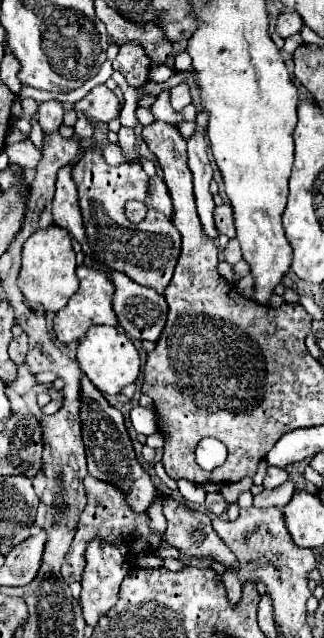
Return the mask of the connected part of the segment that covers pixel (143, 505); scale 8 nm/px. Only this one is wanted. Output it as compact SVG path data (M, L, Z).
M82 376L80 418L82 418L82 438L86 446L86 456L88 456L88 474L94 478L100 478L102 482L114 484L122 494L126 494L126 504L134 512L146 512L158 496L156 488L150 476L146 474L146 470L136 460L122 414L106 402L102 392L96 386L92 386L92 382L86 376Z

